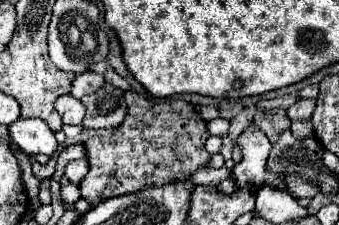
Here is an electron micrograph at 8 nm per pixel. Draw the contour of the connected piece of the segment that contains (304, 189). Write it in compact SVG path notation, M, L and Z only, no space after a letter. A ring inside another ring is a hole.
M287 175L285 177L285 185L287 185L287 191L295 197L315 197L319 193L319 185L317 183L309 183L309 181L303 181L301 177L295 177L295 175Z

